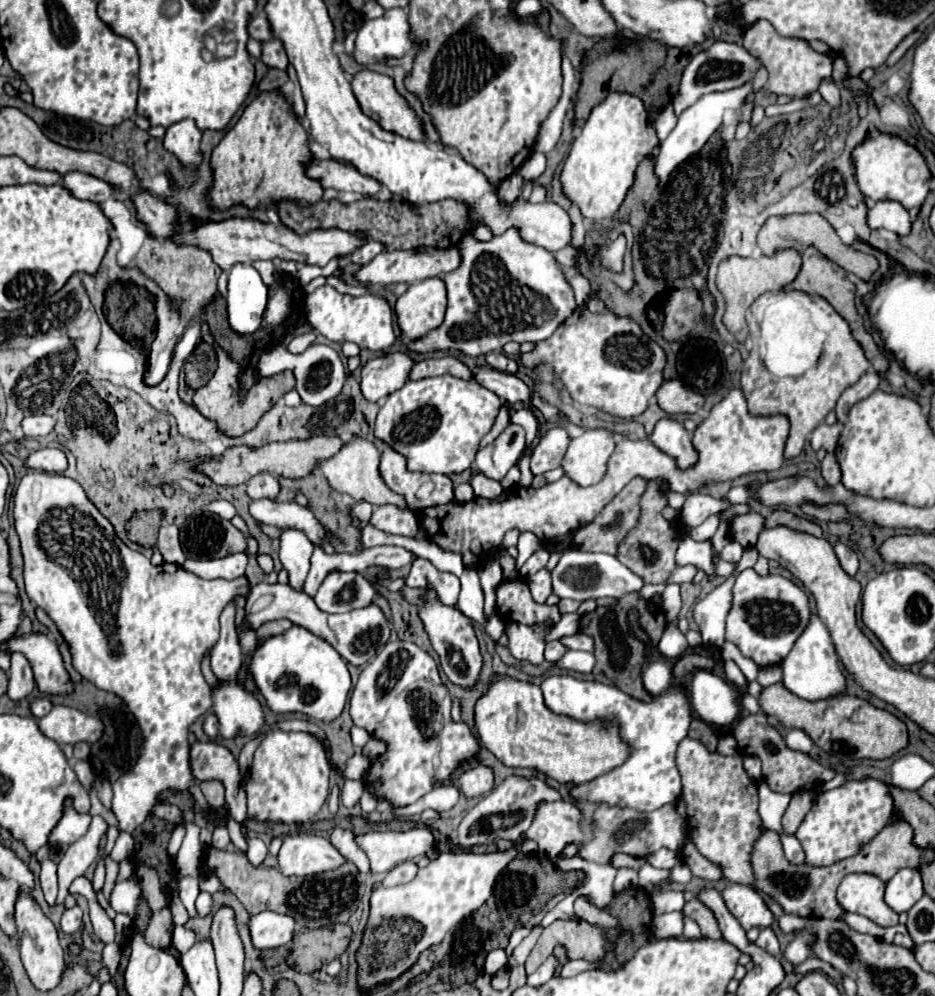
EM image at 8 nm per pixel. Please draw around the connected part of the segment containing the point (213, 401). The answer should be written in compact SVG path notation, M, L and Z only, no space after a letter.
M221 354L219 368L217 368L217 372L213 374L213 378L211 378L205 386L201 386L199 390L191 390L191 388L187 388L187 386L179 390L179 394L181 394L181 398L183 398L185 402L195 404L195 406L199 408L199 412L201 412L205 418L215 420L215 422L219 424L219 428L221 428L225 434L229 434L229 436L241 436L241 434L253 430L253 428L257 426L259 418L261 418L267 410L273 408L273 404L277 402L277 398L279 398L281 394L285 394L287 390L295 388L295 384L293 384L293 382L295 382L295 380L293 380L293 374L291 374L291 372L281 372L281 374L275 374L275 376L271 376L271 378L259 378L259 380L251 386L251 390L247 392L245 400L237 400L237 388L241 388L241 384L239 384L239 370L241 370L241 366L239 366L237 362L233 362L233 360L225 358L225 354Z

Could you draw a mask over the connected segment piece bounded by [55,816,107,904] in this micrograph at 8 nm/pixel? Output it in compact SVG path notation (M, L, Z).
M93 816L93 822L87 834L73 844L69 844L67 852L63 854L61 862L57 864L57 878L59 878L59 896L55 904L63 904L67 898L67 890L71 882L81 876L101 852L101 838L107 832L107 822L101 816Z

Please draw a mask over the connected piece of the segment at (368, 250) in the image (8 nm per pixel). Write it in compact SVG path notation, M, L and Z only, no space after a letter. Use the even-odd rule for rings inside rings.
M369 240L365 246L361 246L361 248L357 248L351 256L349 256L349 262L353 262L353 264L367 264L367 262L371 262L379 252L383 250L383 242L377 242L377 240Z

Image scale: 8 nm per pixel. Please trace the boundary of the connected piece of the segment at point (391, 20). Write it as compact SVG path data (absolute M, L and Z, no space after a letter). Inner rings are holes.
M391 8L381 18L361 24L355 38L353 60L369 66L389 58L403 58L413 48L415 38L407 12L403 8Z

